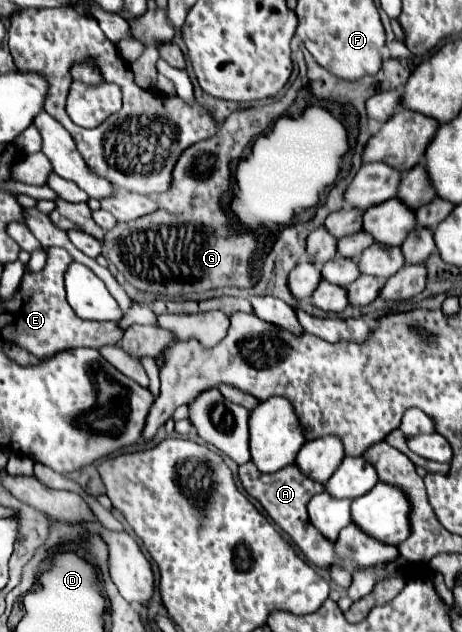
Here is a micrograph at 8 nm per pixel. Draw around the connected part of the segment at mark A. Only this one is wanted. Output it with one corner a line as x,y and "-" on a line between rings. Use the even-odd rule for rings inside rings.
251,461
239,467
239,477
241,477
241,483
247,489
247,493
265,507
269,517
293,539
293,543
303,551
303,555
313,565
329,567
329,565
339,563
333,555
333,545
323,535
319,535
319,531
315,527
311,527
309,517
307,517
307,503
313,495
323,491
321,483
311,481
301,471
279,471
275,475
267,475
267,481
261,485
261,473
259,473
259,469
255,469
255,465

